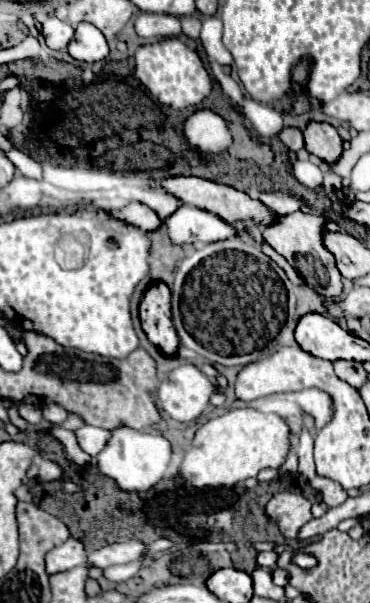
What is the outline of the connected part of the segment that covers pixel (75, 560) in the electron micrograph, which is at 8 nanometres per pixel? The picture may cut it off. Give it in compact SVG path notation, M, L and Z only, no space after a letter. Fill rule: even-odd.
M70 538L46 554L46 572L50 576L68 572L74 566L80 566L84 562L86 562L86 550L84 550L82 542Z

